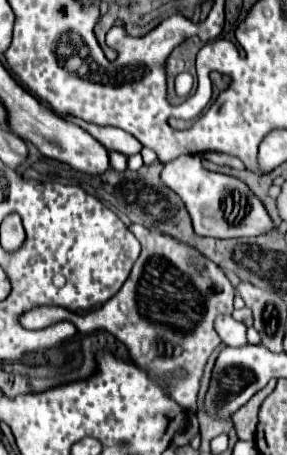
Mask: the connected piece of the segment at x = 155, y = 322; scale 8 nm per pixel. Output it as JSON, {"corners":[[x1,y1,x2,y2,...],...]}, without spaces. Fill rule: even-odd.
{"corners":[[131,225,129,229,143,247,141,255,119,293,105,301,101,309,77,315,62,307,43,305,21,313,19,323,25,329,43,329,67,319,75,323,81,333,107,329,127,345,133,363,155,373,153,377,165,377,165,373,185,367,189,375,177,381,173,389,169,389,169,395,187,411,195,411,203,369,211,353,221,345,213,323,219,315,233,313,235,289,225,273,197,249,141,225]]}

